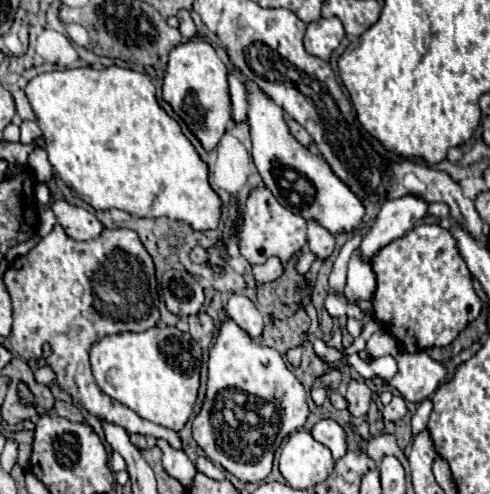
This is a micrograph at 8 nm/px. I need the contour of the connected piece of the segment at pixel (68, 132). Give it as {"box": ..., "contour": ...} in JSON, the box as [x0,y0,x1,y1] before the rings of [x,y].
{"box":[26,66,222,230],"contour":[[[84,66],[44,72],[28,82],[26,96],[42,128],[52,168],[62,182],[94,210],[118,208],[138,218],[166,216],[192,226],[192,230],[218,228],[222,200],[208,182],[208,166],[198,156],[180,124],[158,104],[156,88],[146,74],[120,66],[102,70]]]}

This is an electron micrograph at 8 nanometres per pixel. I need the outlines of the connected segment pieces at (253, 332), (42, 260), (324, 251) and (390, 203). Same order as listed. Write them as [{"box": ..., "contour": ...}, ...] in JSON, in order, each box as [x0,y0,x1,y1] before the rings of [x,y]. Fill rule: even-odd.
[{"box":[226,294,264,340],"contour":[[[242,294],[230,296],[230,300],[228,300],[228,304],[226,304],[226,314],[228,314],[240,328],[244,328],[254,340],[260,340],[264,322],[262,322],[262,316],[260,316],[260,312],[256,310],[256,306],[254,306],[246,296],[242,296]]]},{"box":[4,224,180,448],"contour":[[[60,224],[24,256],[18,256],[4,272],[4,284],[12,298],[12,332],[8,336],[12,350],[22,358],[42,358],[44,342],[50,344],[50,356],[44,360],[56,374],[56,384],[68,392],[74,402],[104,422],[122,426],[128,434],[144,434],[168,440],[180,448],[174,430],[140,418],[136,412],[106,396],[90,370],[88,352],[94,342],[108,334],[144,332],[160,320],[154,264],[138,234],[128,228],[104,230],[88,242],[72,240]]]},{"box":[308,222,334,260],"contour":[[[308,222],[308,246],[310,246],[310,252],[316,254],[316,260],[326,260],[332,252],[334,252],[334,236],[324,230],[320,224],[316,222]]]},{"box":[358,196,428,262],"contour":[[[418,196],[386,200],[376,220],[372,222],[372,228],[360,242],[358,250],[364,262],[370,262],[378,250],[388,246],[396,238],[402,238],[410,228],[414,228],[426,216],[426,208],[428,204]]]}]

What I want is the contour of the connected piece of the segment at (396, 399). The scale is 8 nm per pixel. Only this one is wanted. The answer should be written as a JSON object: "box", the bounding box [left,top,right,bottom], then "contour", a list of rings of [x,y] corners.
{"box":[383,395,407,422],"contour":[[[394,395],[392,402],[383,408],[383,419],[392,422],[398,422],[400,418],[403,418],[407,413],[407,407],[405,399],[401,395]]]}

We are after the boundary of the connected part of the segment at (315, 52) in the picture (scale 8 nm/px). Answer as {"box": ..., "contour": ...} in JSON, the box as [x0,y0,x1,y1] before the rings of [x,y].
{"box":[304,18,344,60],"contour":[[[318,18],[310,22],[304,34],[304,48],[308,54],[328,60],[344,38],[344,26],[338,18]]]}

